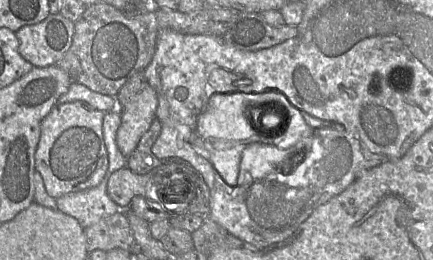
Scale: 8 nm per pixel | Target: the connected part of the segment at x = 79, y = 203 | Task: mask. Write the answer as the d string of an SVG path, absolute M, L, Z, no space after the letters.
M36 171L33 176L35 187L34 202L74 217L85 230L103 217L117 212L123 214L123 208L117 205L108 194L107 184L110 175L107 171L105 178L94 188L69 193L54 199L47 194L43 178Z

